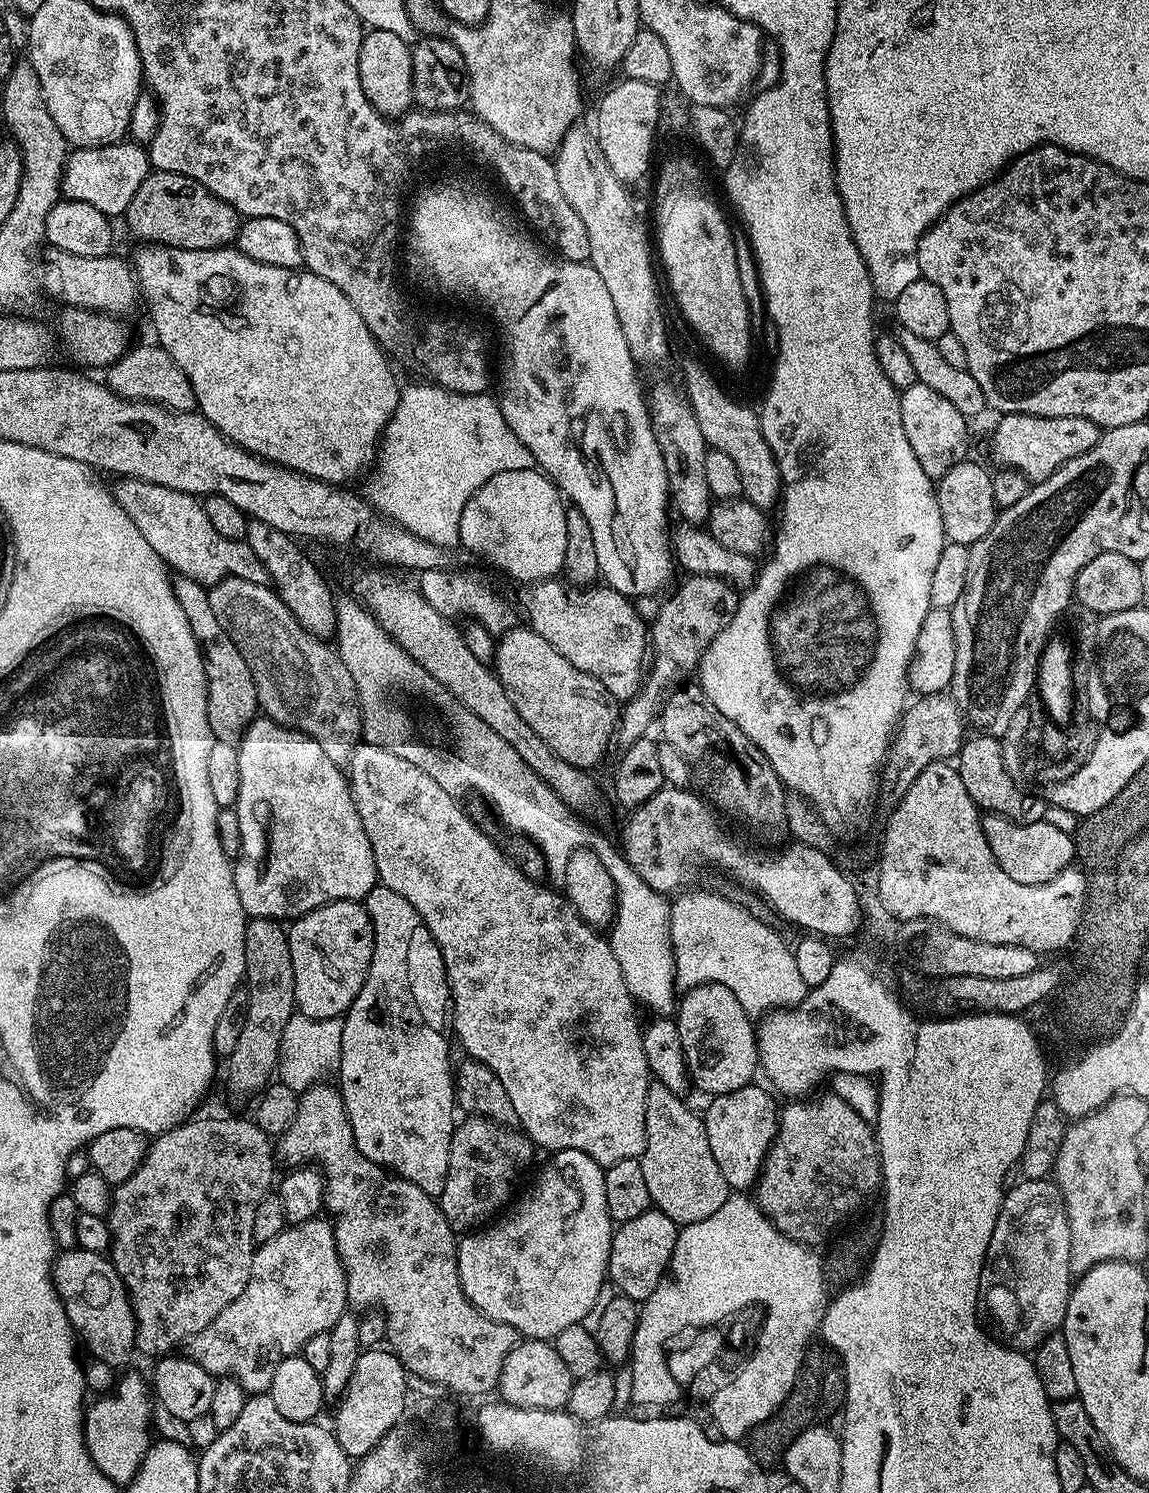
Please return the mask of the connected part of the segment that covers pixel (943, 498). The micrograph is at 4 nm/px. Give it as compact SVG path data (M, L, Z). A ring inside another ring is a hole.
M966 458L950 466L950 470L946 470L946 474L935 481L938 514L942 514L942 530L947 543L969 546L977 544L994 526L998 505L994 498L992 477L991 471L987 472L982 465L975 464L972 458Z

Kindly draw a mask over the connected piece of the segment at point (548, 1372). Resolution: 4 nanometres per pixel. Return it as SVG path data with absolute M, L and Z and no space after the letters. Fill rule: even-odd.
M524 1338L514 1350L510 1350L510 1354L506 1354L498 1396L503 1403L519 1408L560 1410L568 1403L573 1379L570 1370L566 1370L566 1365L562 1363L562 1358L558 1358L555 1343Z

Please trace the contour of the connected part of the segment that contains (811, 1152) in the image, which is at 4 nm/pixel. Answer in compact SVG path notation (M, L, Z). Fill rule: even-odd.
M831 1090L825 1091L825 1096L814 1096L815 1095L811 1098L801 1099L799 1102L785 1103L788 1105L786 1105L785 1108L783 1105L783 1107L779 1109L780 1125L776 1128L776 1137L770 1146L770 1150L766 1154L764 1165L760 1171L760 1177L756 1179L756 1183L754 1185L754 1199L756 1205L764 1211L768 1221L770 1221L770 1223L775 1226L779 1232L786 1234L786 1238L790 1238L794 1242L798 1242L805 1246L817 1246L816 1244L822 1243L823 1240L826 1239L827 1236L830 1235L831 1232L847 1218L847 1216L854 1215L855 1212L858 1211L859 1208L875 1194L875 1192L877 1195L878 1189L882 1184L880 1145L873 1125L869 1123L869 1121L863 1120L858 1113L855 1113L842 1098L836 1096Z

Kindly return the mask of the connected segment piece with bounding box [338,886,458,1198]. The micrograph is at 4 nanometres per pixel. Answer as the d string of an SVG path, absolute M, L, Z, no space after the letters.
M377 886L368 891L368 895L362 901L365 910L368 911L368 917L372 920L372 929L374 930L374 950L372 951L372 961L366 974L366 982L354 998L354 1002L348 1007L346 1015L343 1017L344 1029L342 1030L342 1050L340 1051L340 1062L338 1073L340 1072L340 1084L338 1091L344 1099L344 1109L350 1118L350 1126L354 1130L354 1142L370 1162L381 1164L382 1167L396 1173L397 1176L406 1178L418 1186L418 1190L426 1190L433 1198L439 1198L442 1194L442 1186L446 1186L446 1170L450 1166L450 1142L452 1141L452 1131L456 1129L458 1116L458 1105L456 1102L456 1082L454 1079L454 1064L448 1061L448 1043L449 1037L436 1036L436 1032L428 1032L424 1024L420 1024L420 1012L408 1004L408 984L404 984L404 952L408 952L408 936L412 936L412 924L416 924L416 919L420 915L402 898L402 894L393 892L391 888Z

